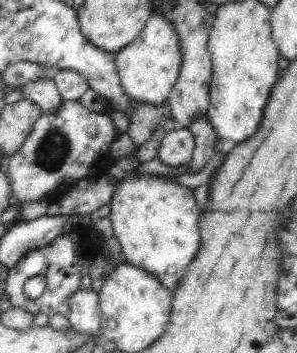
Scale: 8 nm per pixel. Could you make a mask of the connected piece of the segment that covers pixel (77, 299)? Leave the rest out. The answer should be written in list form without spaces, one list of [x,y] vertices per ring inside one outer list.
[[[77,290],[69,299],[72,327],[81,335],[98,336],[101,334],[101,310],[98,293],[93,290]]]

